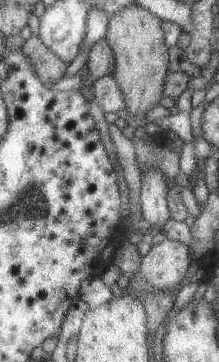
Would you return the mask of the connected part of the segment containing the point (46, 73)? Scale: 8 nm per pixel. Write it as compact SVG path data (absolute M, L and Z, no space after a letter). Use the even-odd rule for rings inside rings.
M31 37L21 47L22 52L31 60L39 79L47 86L55 85L67 77L68 65L38 37Z

